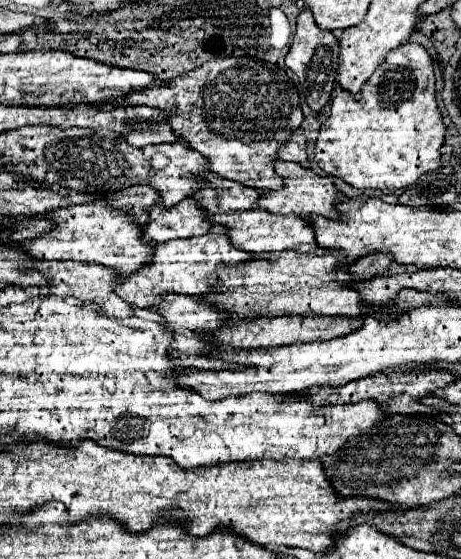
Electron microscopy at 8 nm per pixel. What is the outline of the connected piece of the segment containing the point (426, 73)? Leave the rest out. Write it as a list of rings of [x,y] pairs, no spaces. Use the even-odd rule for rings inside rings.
[[[405,43],[399,51],[387,55],[383,67],[363,87],[363,97],[355,99],[347,91],[339,91],[331,101],[329,119],[323,123],[315,141],[315,159],[327,175],[341,177],[353,187],[381,189],[383,193],[395,193],[411,187],[423,173],[441,167],[441,145],[445,141],[445,125],[435,101],[435,73],[433,59],[425,47],[417,43]]]

